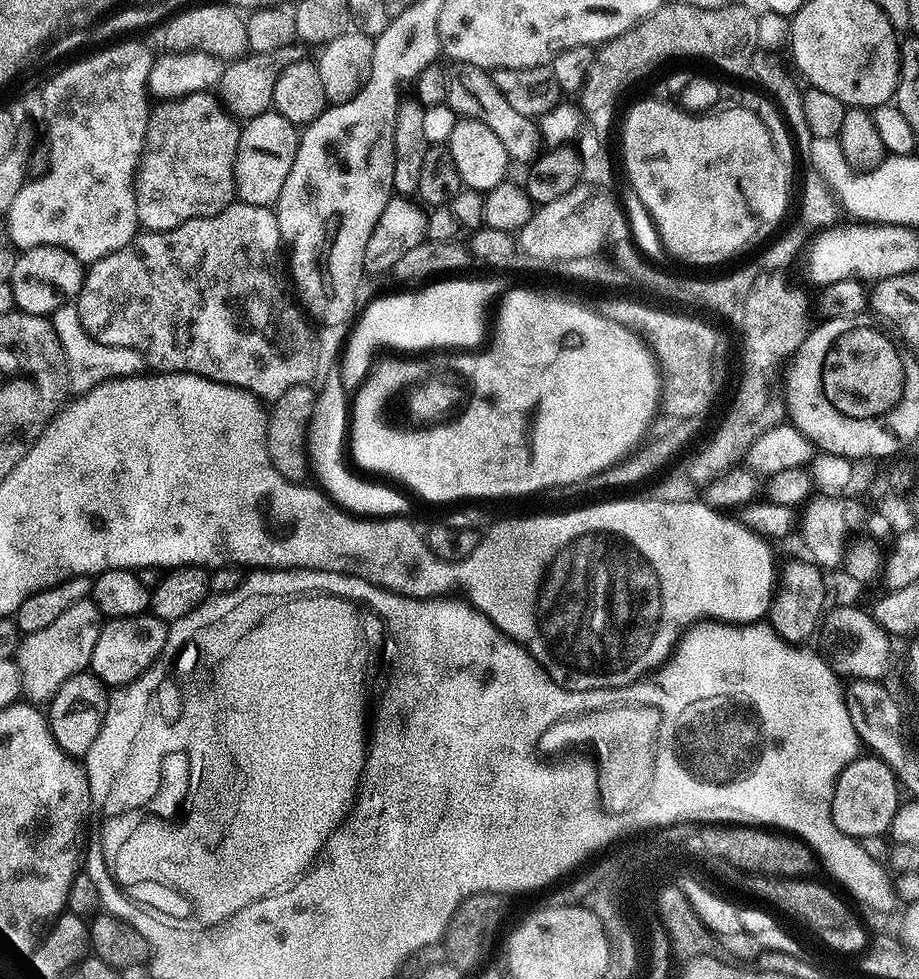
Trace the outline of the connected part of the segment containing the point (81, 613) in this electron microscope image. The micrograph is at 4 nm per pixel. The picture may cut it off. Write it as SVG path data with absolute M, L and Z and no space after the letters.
M90 598L74 602L50 626L34 630L21 639L18 663L24 675L24 696L29 701L47 702L52 695L74 674L85 671L91 665L94 645L98 642L102 617L98 606Z

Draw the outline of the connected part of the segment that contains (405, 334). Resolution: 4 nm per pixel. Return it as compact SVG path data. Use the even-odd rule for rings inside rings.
M456 278L441 279L444 280L441 284L429 283L424 286L429 288L421 292L380 296L373 304L365 306L364 313L362 308L360 321L358 316L356 329L344 348L344 361L338 364L348 394L355 393L363 384L374 364L372 355L379 348L397 348L400 354L428 354L433 350L476 350L485 343L490 328L490 309L501 295L502 287L496 280L452 279Z

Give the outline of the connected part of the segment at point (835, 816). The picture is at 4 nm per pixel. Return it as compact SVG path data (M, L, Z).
M873 754L852 760L836 776L830 799L830 821L844 836L863 838L887 833L897 808L902 803L901 789L888 765Z

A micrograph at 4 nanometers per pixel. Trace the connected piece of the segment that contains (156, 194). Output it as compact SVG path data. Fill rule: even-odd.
M211 91L191 92L151 109L144 155L136 173L136 213L140 228L165 232L182 222L226 210L237 199L234 162L241 125Z

